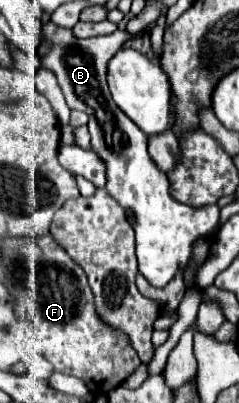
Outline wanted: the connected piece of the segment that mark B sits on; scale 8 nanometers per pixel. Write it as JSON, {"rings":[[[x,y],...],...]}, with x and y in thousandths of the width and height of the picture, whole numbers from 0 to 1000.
{"rings":[[[218,55],[184,65],[184,89],[218,104],[218,124],[192,149],[167,149],[184,169],[218,174],[243,194],[243,208],[268,228],[276,258],[293,268],[343,273],[377,288],[377,357],[444,417],[444,476],[510,511],[561,531],[561,576],[569,576],[569,640],[586,680],[636,710],[695,710],[745,670],[778,670],[803,645],[812,605],[837,591],[887,600],[921,566],[921,516],[803,516],[745,506],[711,486],[711,452],[686,427],[628,397],[611,377],[611,333],[477,258],[452,208],[444,208],[444,159],[494,119],[510,119],[536,94],[527,79],[485,74],[469,84],[393,89],[326,99],[301,89],[301,74],[243,69]]]}

